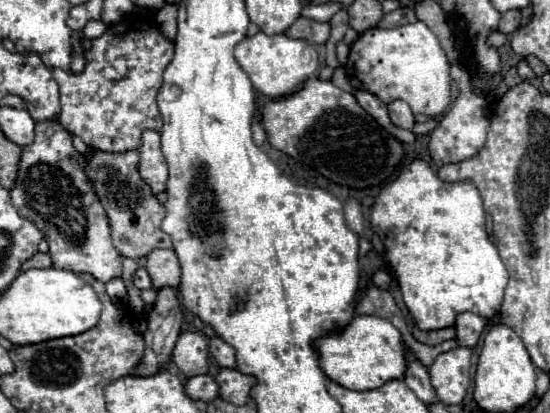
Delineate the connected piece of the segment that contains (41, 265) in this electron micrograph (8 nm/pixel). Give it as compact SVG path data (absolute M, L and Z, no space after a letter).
M36 253L32 259L28 259L24 265L22 265L22 271L28 271L32 267L38 267L38 269L48 269L52 263L50 263L50 255L48 253Z

